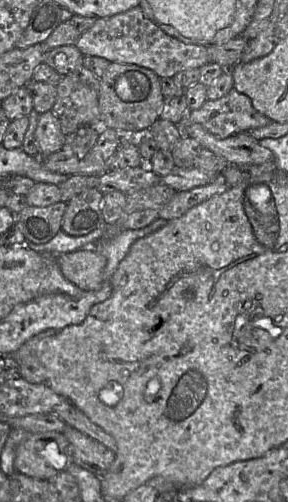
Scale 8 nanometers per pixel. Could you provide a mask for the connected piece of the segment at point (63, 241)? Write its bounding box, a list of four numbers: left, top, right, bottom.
[23,225,107,255]

